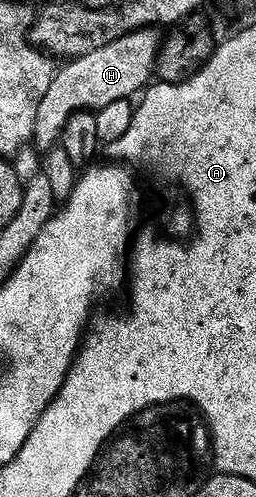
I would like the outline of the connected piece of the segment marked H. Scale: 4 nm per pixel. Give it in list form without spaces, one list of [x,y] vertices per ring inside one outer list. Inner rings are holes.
[[[153,28],[136,30],[107,44],[107,48],[95,48],[95,52],[87,52],[87,56],[66,61],[62,65],[65,67],[54,73],[51,88],[47,88],[47,96],[43,96],[43,104],[39,106],[33,133],[36,149],[48,152],[56,147],[63,136],[63,128],[67,128],[67,120],[79,112],[98,112],[115,101],[136,99],[150,85],[157,68],[163,41],[162,35],[157,33]]]

